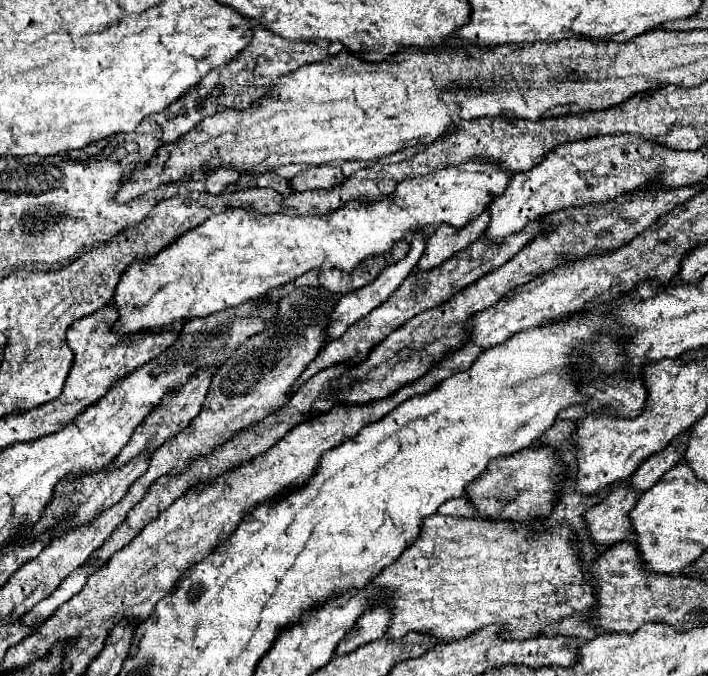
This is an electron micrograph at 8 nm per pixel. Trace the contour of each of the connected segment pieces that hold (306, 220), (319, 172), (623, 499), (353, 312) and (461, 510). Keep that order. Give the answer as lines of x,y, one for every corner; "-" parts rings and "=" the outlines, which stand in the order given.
468,161
458,167
448,167
436,173
404,179
402,183
398,183
396,191
392,191
380,201
350,201
348,205
334,209
332,213
324,213
320,217
294,217
286,213
262,215
254,209
240,207
226,209
222,213
212,215
196,229
190,229
190,233
180,235
170,247
164,247
158,255
128,265
128,269
120,277
120,283
110,303
118,311
118,319
112,323
112,333
116,337
130,337
140,331
162,329
166,325
176,323
178,319
208,317
212,313
218,313
220,309
240,305
240,301
258,299
272,287
280,287
310,269
322,267
324,261
328,265
332,263
332,267
338,267
342,271
352,271
360,261
390,251
392,245
404,239
408,231
426,231
426,227
438,227
440,223
448,223
456,229
464,227
468,221
476,219
486,209
492,197
504,193
508,181
510,175
502,173
496,165
486,161
=
318,165
318,167
306,167
296,177
290,179
290,185
294,191
306,191
306,189
330,189
334,185
340,185
344,181
344,175
340,169
332,165
=
626,481
618,483
602,503
592,507
584,515
592,539
600,545
634,541
630,511
636,507
636,501
638,491
=
412,237
410,241
410,251
404,259
400,259
398,263
392,263
388,267
384,267
384,271
376,277
376,281
372,281
370,285
364,285
364,289
356,289
356,293
346,293
340,297
332,317
330,317
330,323
328,323
328,339
336,339
340,337
352,323
356,323
358,319
362,319
364,315
368,315
372,309
376,309
378,305
382,305
400,285
402,281
414,271
414,267
418,265
420,257
424,255
424,249
426,249
426,237
=
464,495
460,499
450,499
444,505
440,505
438,513
440,515
452,515
452,517
474,517
476,509
474,509
472,501
468,499
468,495

